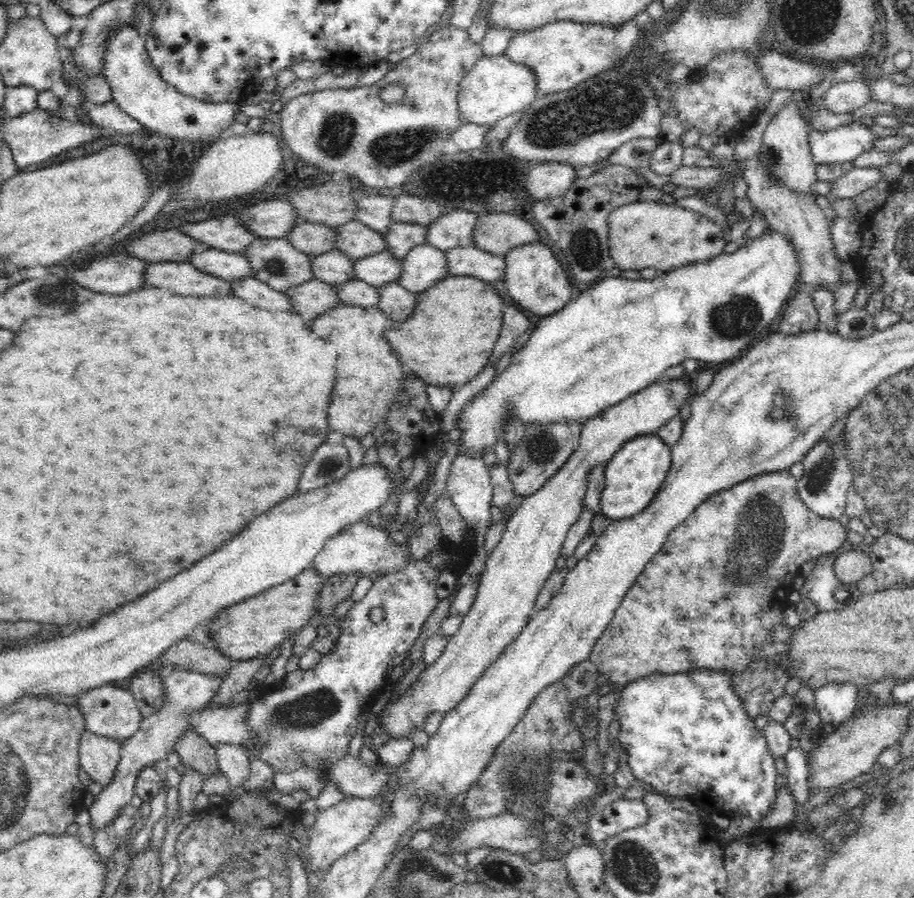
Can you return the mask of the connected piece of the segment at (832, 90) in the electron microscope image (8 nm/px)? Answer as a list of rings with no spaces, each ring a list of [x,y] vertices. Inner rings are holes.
[[[842,81],[831,84],[821,98],[821,106],[828,112],[854,112],[871,100],[871,87],[867,81]]]

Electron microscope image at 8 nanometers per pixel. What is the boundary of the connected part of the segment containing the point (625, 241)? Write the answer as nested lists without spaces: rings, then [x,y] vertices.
[[[637,201],[620,206],[608,218],[609,253],[618,270],[654,268],[668,273],[676,268],[710,260],[724,253],[727,244],[723,228],[698,212],[664,202]]]

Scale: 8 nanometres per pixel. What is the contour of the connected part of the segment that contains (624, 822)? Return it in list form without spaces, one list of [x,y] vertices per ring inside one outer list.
[[[621,798],[606,805],[603,810],[592,812],[585,833],[590,843],[608,840],[626,829],[643,825],[648,815],[644,802]]]

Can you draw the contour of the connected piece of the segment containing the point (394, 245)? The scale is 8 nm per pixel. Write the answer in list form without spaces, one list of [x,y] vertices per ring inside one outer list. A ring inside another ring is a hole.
[[[392,223],[390,230],[386,232],[386,243],[395,257],[404,258],[412,248],[426,244],[426,232],[428,227],[416,223]]]

